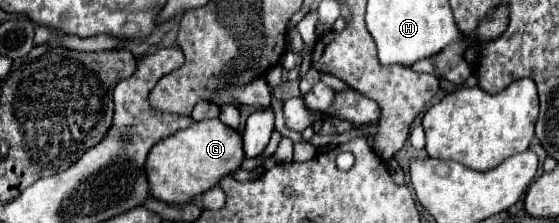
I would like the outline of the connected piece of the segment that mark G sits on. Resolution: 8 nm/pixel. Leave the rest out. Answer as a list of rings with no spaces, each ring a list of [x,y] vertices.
[[[203,119],[159,141],[147,157],[151,195],[165,203],[183,205],[215,187],[225,175],[235,173],[245,159],[241,135],[219,119]]]

